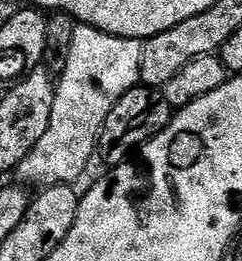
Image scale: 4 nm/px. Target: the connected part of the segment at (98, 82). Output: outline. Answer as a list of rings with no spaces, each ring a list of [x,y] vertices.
[[[75,26],[66,68],[61,71],[54,89],[48,133],[40,137],[32,153],[28,153],[16,169],[16,175],[27,179],[22,181],[38,183],[39,188],[55,187],[61,183],[77,184],[90,158],[95,158],[98,138],[108,113],[112,113],[116,101],[120,101],[124,93],[139,86],[142,44],[140,39],[125,39],[95,27]]]

